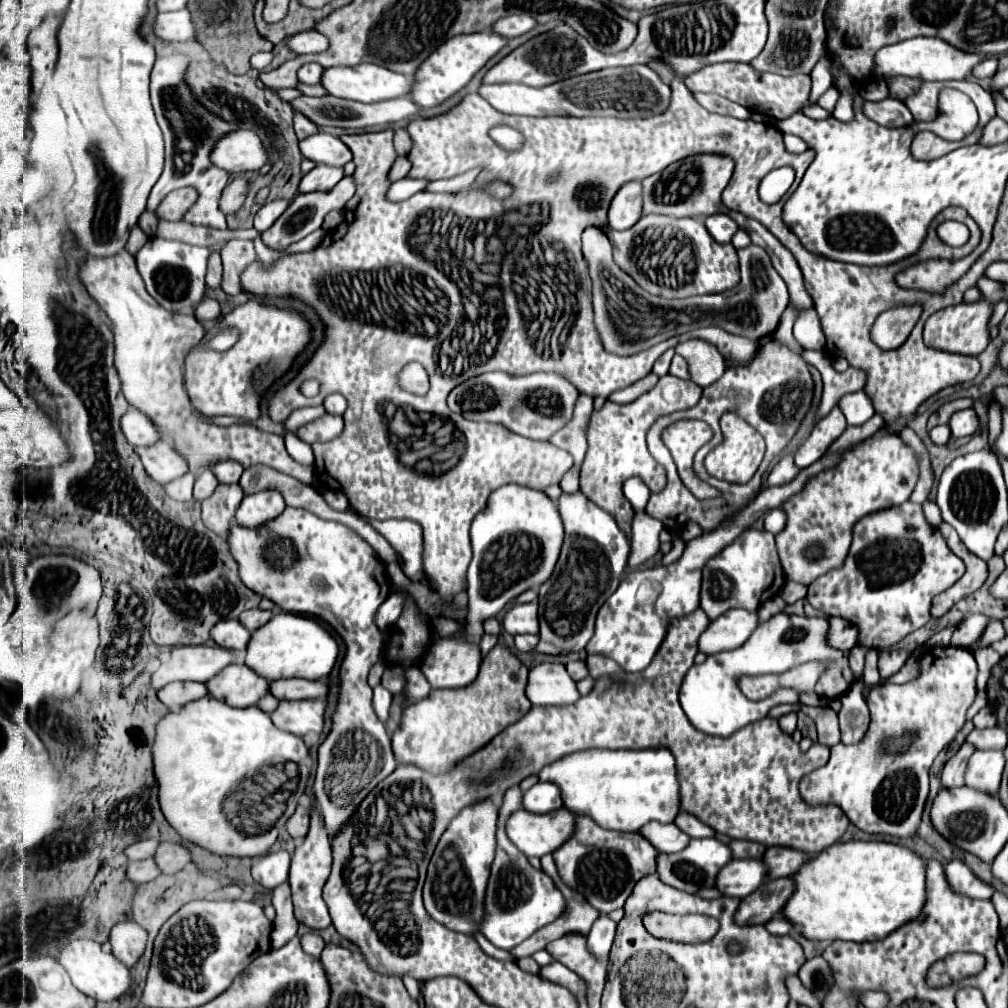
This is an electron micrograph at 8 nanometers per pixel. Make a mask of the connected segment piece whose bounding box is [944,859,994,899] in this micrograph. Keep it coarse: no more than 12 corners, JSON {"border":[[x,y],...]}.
{"border":[[954,859],[946,869],[956,893],[990,899],[994,887],[978,879],[964,861]]}

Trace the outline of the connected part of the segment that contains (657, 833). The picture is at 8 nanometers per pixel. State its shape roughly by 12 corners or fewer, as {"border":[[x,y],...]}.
{"border":[[674,823],[640,831],[660,853],[678,853],[690,837]]}

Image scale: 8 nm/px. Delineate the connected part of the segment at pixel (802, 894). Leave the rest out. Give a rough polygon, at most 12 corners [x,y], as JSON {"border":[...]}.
{"border":[[834,843],[796,875],[806,939],[880,941],[918,919],[926,861]]}

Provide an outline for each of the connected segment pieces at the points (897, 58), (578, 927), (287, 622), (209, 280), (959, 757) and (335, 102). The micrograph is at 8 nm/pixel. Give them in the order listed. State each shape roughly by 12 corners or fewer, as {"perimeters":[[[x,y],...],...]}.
{"perimeters":[[[938,37],[876,53],[876,75],[966,79],[980,55]],[[552,855],[542,869],[566,897],[566,913],[536,931],[510,953],[530,957],[566,933],[588,935],[600,915],[578,891],[568,887]],[[278,613],[246,665],[268,681],[324,679],[338,643],[318,621]],[[220,255],[208,259],[206,285],[220,289],[222,261]],[[976,747],[962,749],[942,769],[944,787],[962,787]],[[298,97],[316,125],[362,129],[418,113],[410,97],[380,103]]]}

